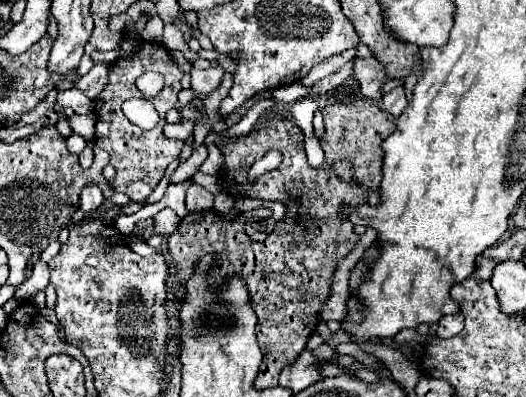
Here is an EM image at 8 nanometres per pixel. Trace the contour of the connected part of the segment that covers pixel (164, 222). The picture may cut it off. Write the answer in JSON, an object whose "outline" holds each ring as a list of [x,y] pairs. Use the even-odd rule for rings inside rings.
{"outline":[[[163,208],[153,220],[155,220],[155,228],[153,228],[153,232],[145,232],[143,240],[149,240],[149,236],[153,236],[153,234],[171,236],[177,230],[179,222],[181,222],[181,218],[171,208]]]}

